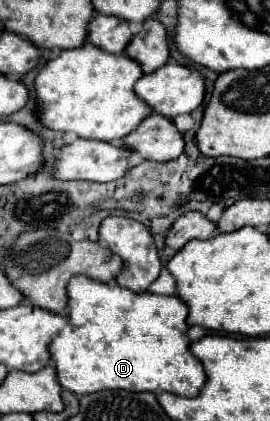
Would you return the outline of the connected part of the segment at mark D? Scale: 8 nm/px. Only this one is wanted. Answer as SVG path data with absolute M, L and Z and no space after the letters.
M82 274L72 276L70 284L68 284L68 306L70 306L70 314L68 314L68 326L50 342L50 356L56 364L56 372L58 372L58 380L60 384L74 392L76 396L84 396L84 394L92 394L92 392L100 392L100 390L128 390L128 392L172 392L184 398L194 398L196 394L200 394L200 386L204 386L206 382L206 374L204 374L204 366L200 366L200 360L190 352L190 338L188 338L188 306L184 306L184 302L180 302L178 296L160 296L160 294L152 294L152 292L132 292L132 290L124 290L122 286L110 284L110 282L92 282L92 278L84 278Z

